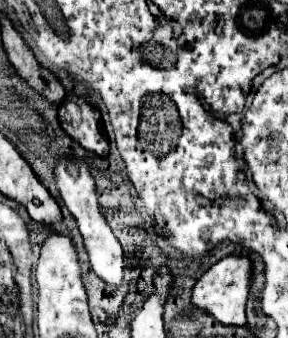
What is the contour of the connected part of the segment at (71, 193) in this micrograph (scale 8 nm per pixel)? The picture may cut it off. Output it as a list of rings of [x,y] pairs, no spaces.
[[[74,160],[74,162],[56,162],[54,166],[54,178],[56,178],[56,186],[60,190],[60,196],[66,204],[66,208],[70,210],[70,214],[76,218],[78,228],[82,232],[88,256],[90,256],[90,264],[92,270],[108,284],[122,284],[122,272],[124,272],[124,254],[122,254],[122,246],[118,242],[118,238],[112,234],[102,210],[100,210],[100,202],[98,202],[98,194],[96,194],[96,182],[94,176],[88,168],[86,162]]]

